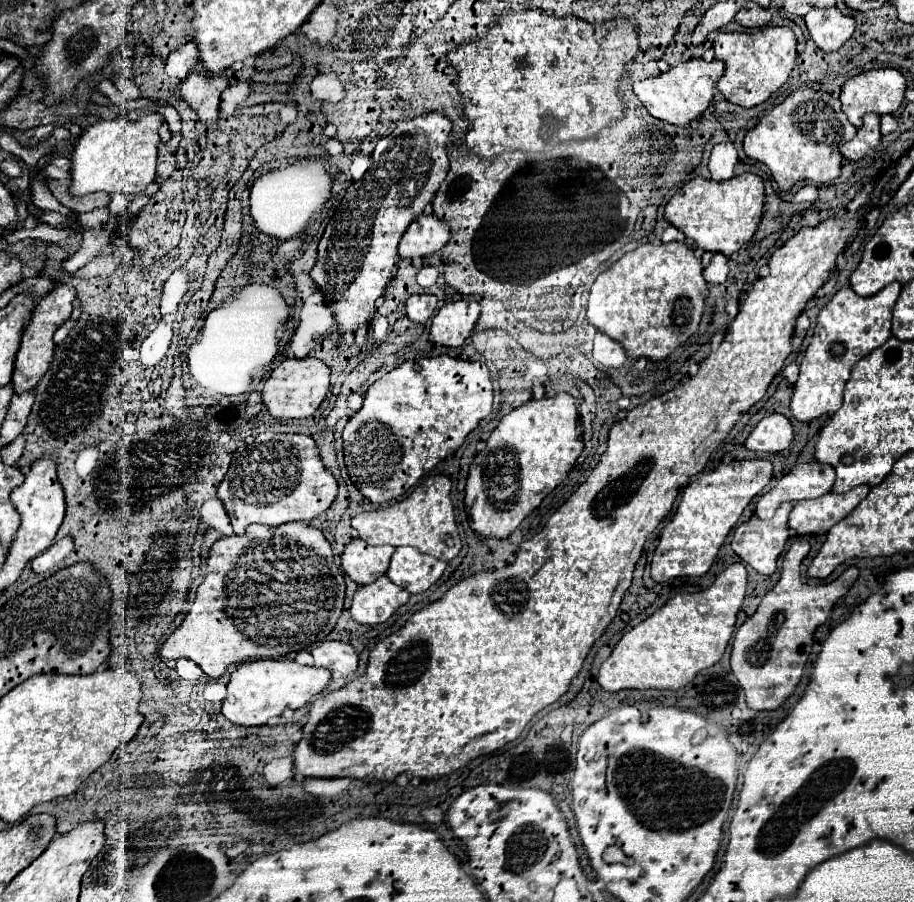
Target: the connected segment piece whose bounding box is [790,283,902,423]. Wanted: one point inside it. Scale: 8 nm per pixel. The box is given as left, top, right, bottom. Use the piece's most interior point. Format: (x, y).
(849, 326)

